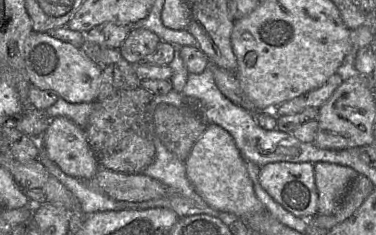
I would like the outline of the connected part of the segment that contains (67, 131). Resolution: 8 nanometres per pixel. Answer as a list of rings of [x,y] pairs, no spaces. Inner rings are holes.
[[[65,117],[52,119],[39,143],[46,156],[71,177],[89,180],[100,169],[83,128]]]

